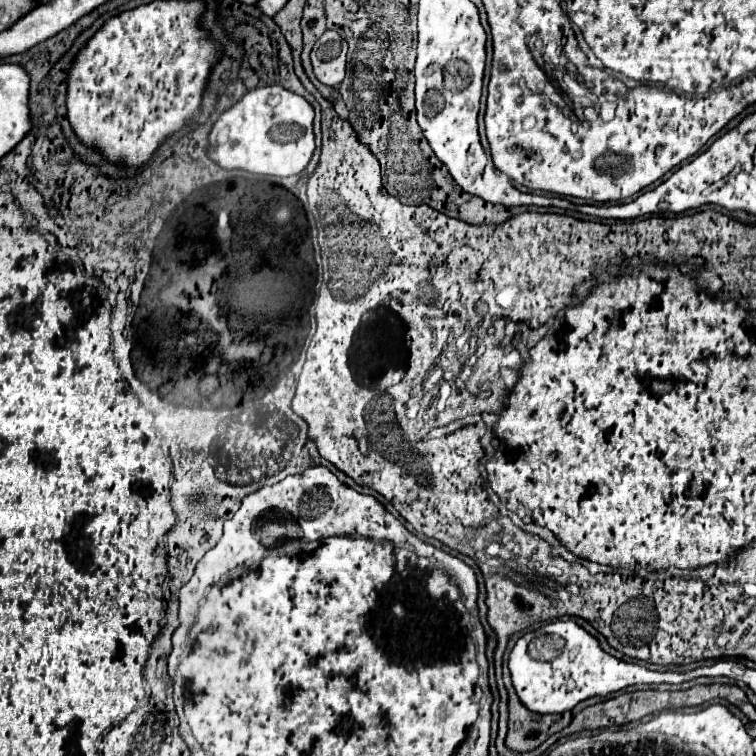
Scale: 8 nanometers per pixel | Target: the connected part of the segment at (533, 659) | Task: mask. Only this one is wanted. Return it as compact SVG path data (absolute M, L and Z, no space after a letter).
M559 619L553 623L545 623L535 631L523 633L511 649L509 655L509 671L515 693L519 701L533 713L563 713L573 709L577 703L589 697L605 697L609 693L617 693L629 685L653 685L653 683L683 683L697 677L719 677L733 675L735 663L717 661L711 667L699 667L689 673L673 673L673 671L651 671L643 665L625 663L611 655L607 655L597 639L589 635L583 627L579 627L571 619Z

